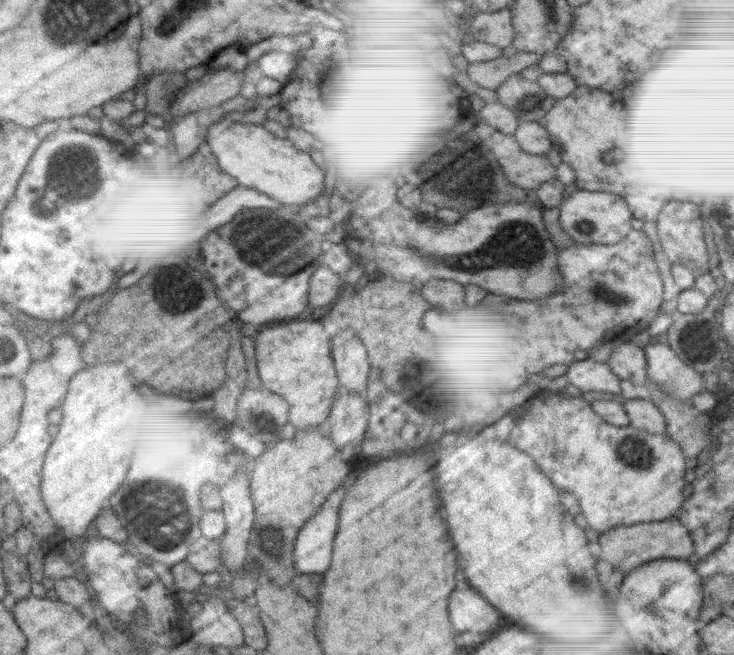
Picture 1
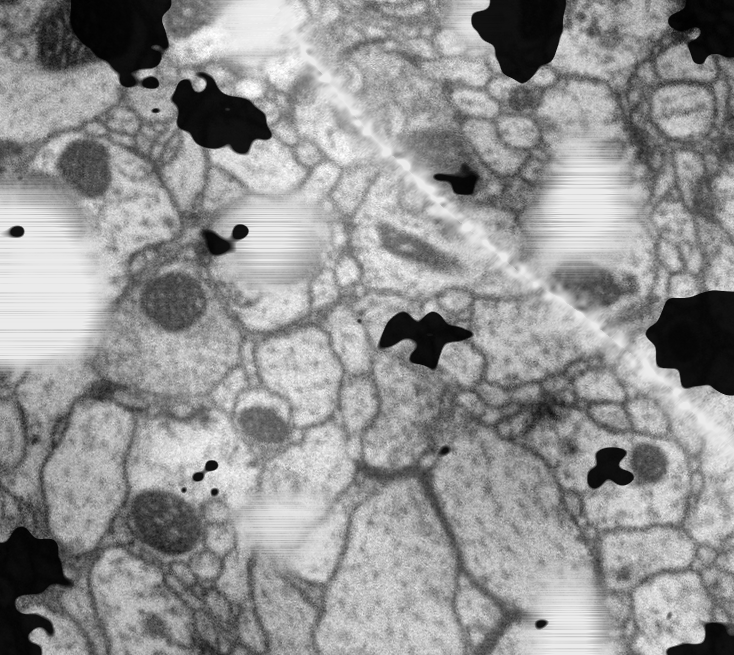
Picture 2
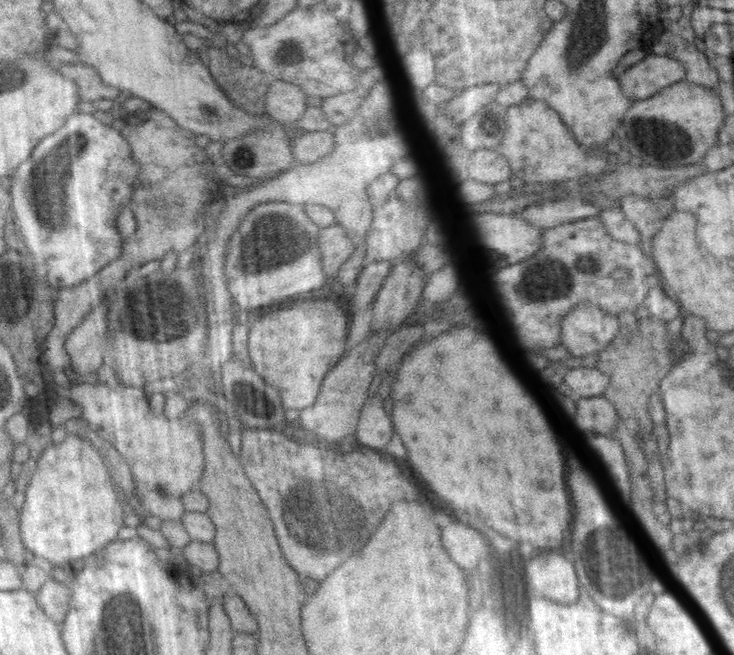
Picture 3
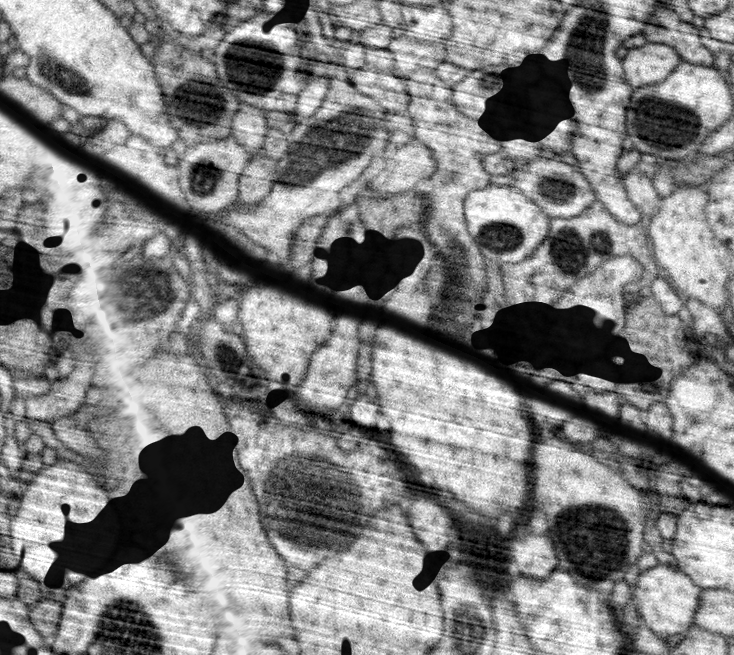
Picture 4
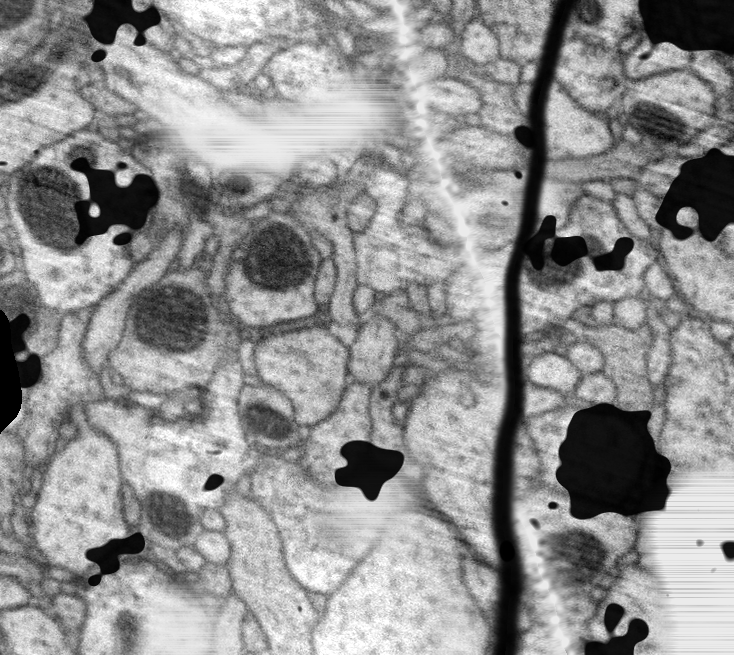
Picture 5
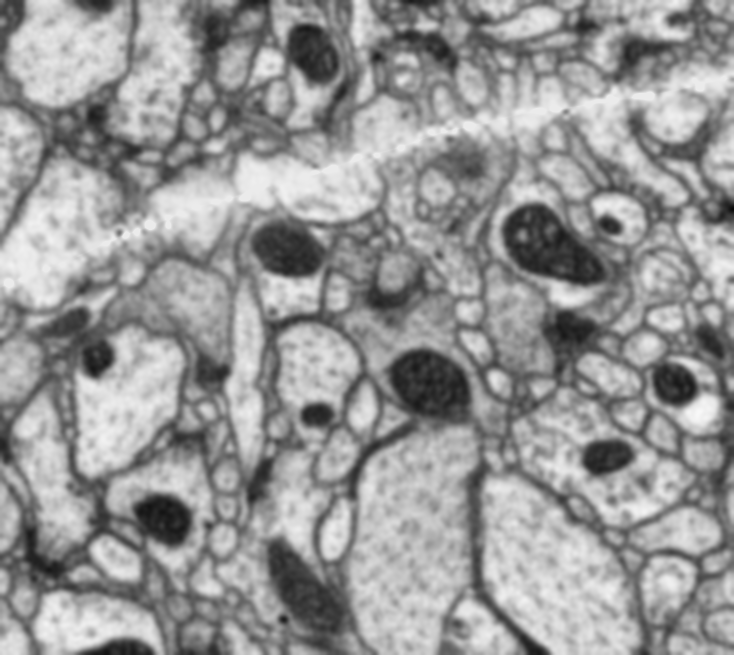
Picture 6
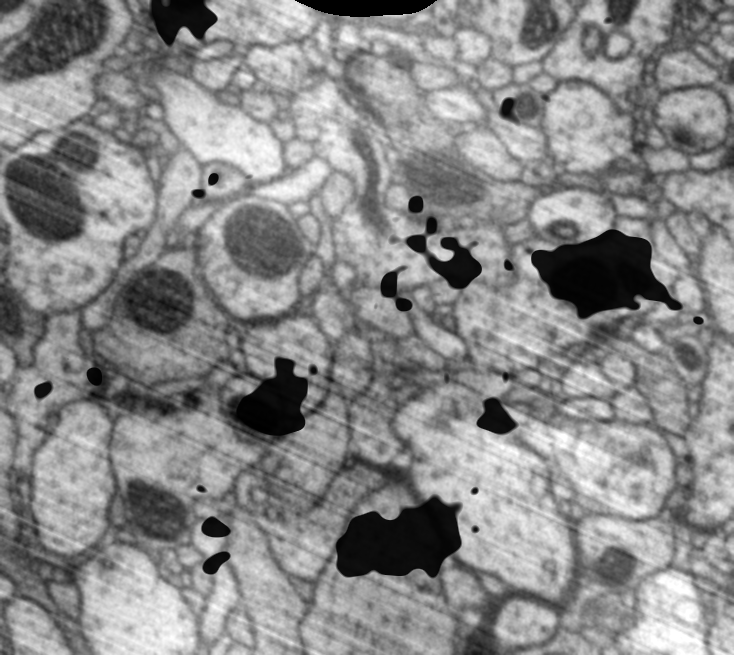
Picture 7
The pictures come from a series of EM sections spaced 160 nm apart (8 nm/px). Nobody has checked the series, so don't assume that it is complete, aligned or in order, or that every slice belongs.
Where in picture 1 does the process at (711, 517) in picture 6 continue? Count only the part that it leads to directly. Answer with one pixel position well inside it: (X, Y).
(625, 548)

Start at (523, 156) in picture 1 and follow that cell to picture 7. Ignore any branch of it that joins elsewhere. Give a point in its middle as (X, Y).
(481, 149)

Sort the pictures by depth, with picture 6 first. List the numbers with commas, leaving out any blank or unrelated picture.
6, 1, 2, 7, 5, 3, 4

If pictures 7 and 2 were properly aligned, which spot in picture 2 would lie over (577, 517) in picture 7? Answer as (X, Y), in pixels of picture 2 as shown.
(584, 524)

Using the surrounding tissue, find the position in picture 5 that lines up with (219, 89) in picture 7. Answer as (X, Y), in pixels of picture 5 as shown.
(240, 100)

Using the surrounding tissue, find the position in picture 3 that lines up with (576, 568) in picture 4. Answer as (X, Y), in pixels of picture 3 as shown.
(597, 580)

